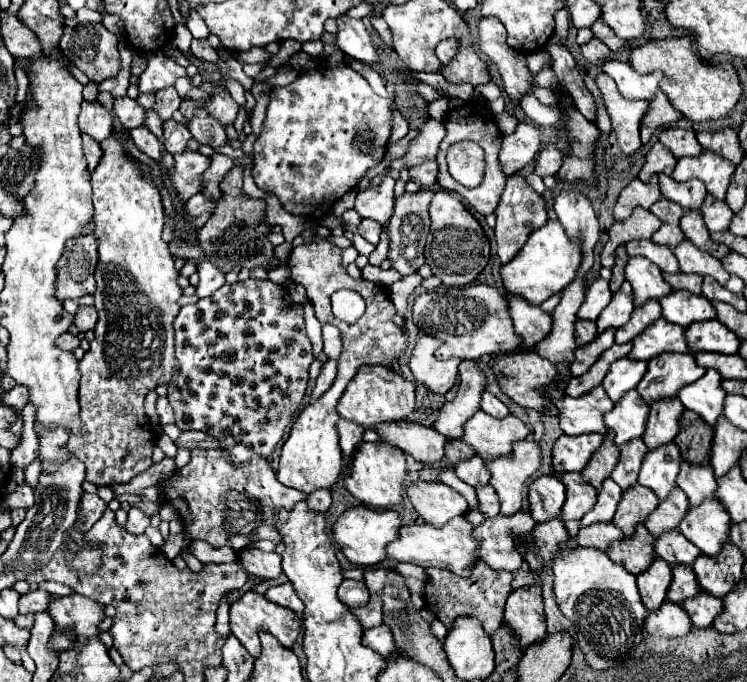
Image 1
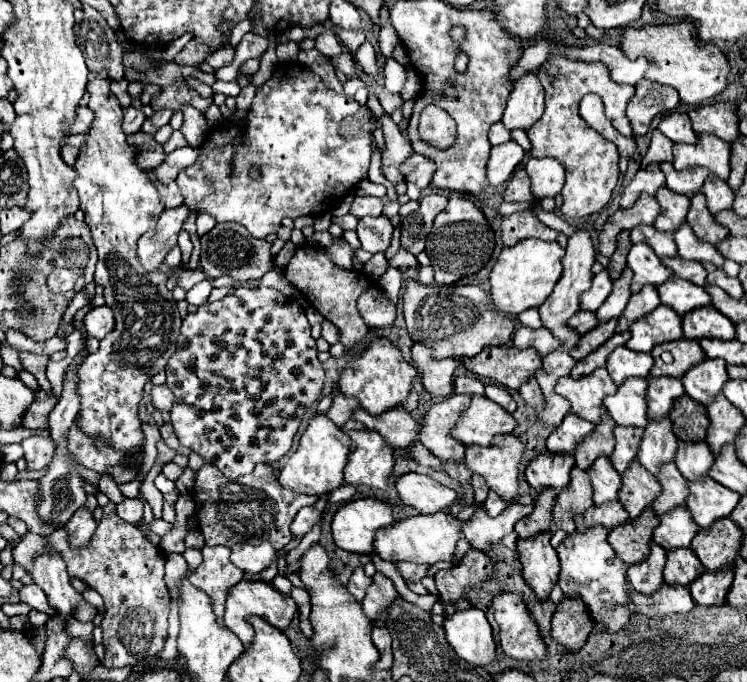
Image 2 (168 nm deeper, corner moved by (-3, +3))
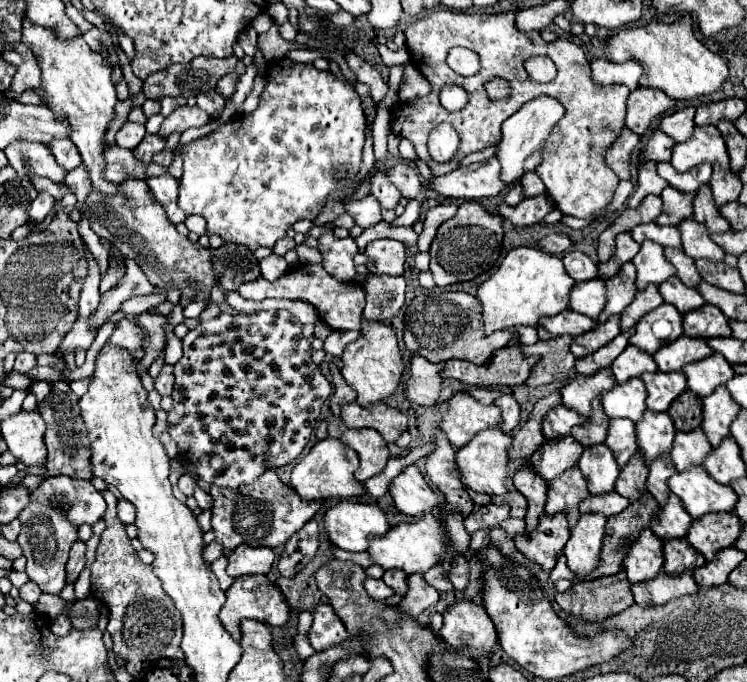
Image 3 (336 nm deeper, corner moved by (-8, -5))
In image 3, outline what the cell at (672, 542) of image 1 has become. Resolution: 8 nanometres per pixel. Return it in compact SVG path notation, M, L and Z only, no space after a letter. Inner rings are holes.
M671 494L669 504L665 504L661 508L657 520L653 520L651 530L659 540L671 542L671 540L685 538L691 524L693 524L693 520L691 520L689 512L683 508L683 504L679 504L679 498L675 494Z

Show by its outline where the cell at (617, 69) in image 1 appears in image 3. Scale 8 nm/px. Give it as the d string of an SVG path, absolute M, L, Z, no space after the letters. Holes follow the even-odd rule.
M597 58L591 62L593 80L599 84L625 84L629 90L639 88L639 78L643 74L643 66L631 60L625 64L609 62L607 58Z

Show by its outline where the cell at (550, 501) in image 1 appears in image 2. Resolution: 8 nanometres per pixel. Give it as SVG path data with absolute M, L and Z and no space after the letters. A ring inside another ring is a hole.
M544 452L528 462L524 474L528 484L536 492L548 486L560 490L568 484L572 466L574 466L574 456L550 456L550 452Z

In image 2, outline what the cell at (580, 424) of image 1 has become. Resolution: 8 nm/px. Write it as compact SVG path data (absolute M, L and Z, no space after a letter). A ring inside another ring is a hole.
M596 368L596 370L592 372L592 376L582 376L582 378L578 378L578 380L574 380L574 378L568 376L568 378L558 380L556 392L570 402L570 412L574 412L576 416L580 416L580 418L584 418L584 420L588 420L588 422L592 422L592 424L598 424L598 422L600 422L602 398L604 398L606 394L614 394L614 392L616 392L616 384L612 382L612 378L610 378L610 374L606 372L606 368Z

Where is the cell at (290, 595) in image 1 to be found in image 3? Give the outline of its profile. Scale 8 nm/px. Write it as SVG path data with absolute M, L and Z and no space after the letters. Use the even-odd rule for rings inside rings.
M317 604L313 608L313 624L307 632L307 640L315 650L323 650L331 644L339 644L347 638L347 628L335 614L331 604Z

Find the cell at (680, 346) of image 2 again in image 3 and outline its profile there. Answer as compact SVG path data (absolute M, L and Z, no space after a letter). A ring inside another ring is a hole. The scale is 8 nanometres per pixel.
M679 336L679 340L665 344L655 352L655 362L661 372L679 372L689 362L699 362L711 356L711 348L707 348L705 340L691 340L687 336Z

